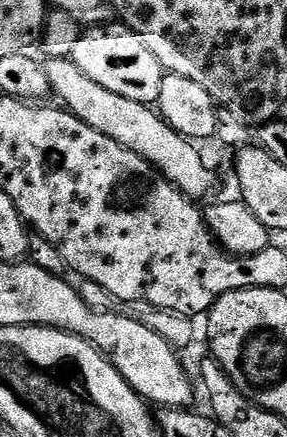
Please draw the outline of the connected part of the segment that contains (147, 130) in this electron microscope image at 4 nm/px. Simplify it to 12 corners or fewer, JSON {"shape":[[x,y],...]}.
{"shape":[[47,59],[54,98],[202,201],[215,179],[154,106]]}

